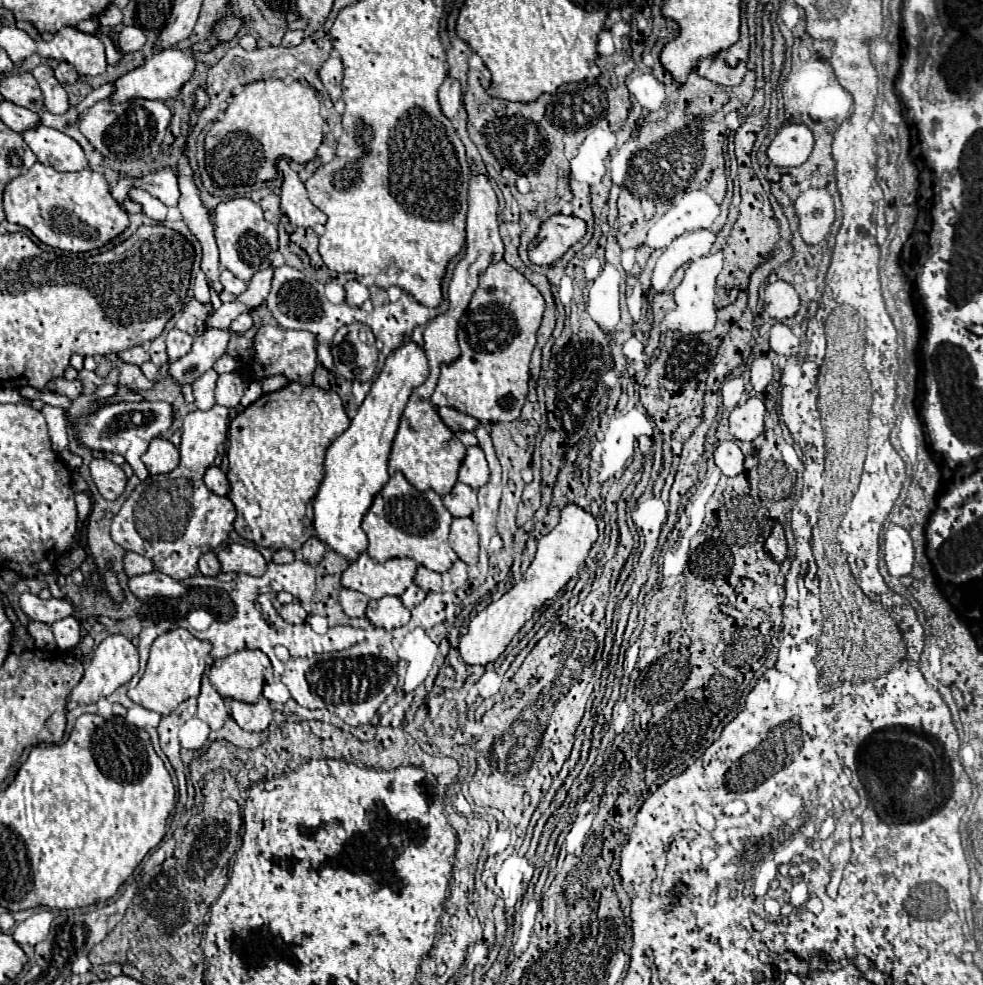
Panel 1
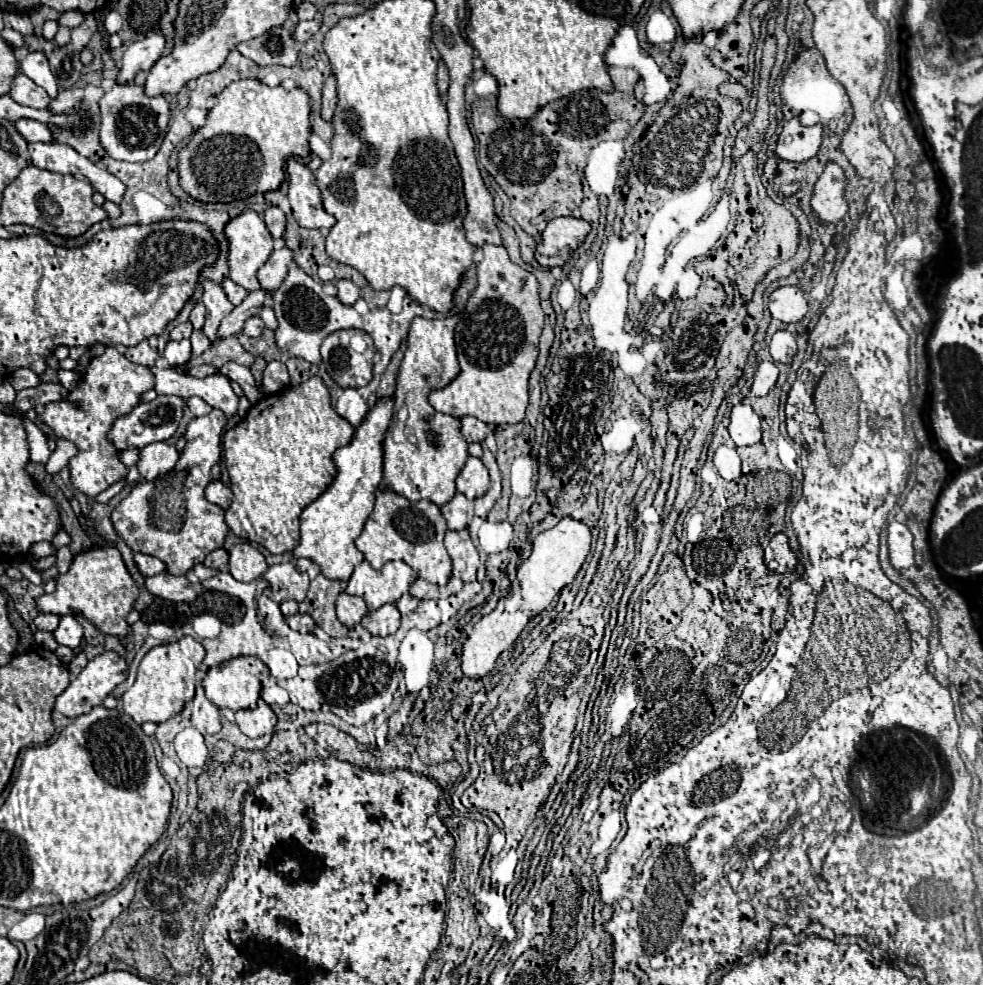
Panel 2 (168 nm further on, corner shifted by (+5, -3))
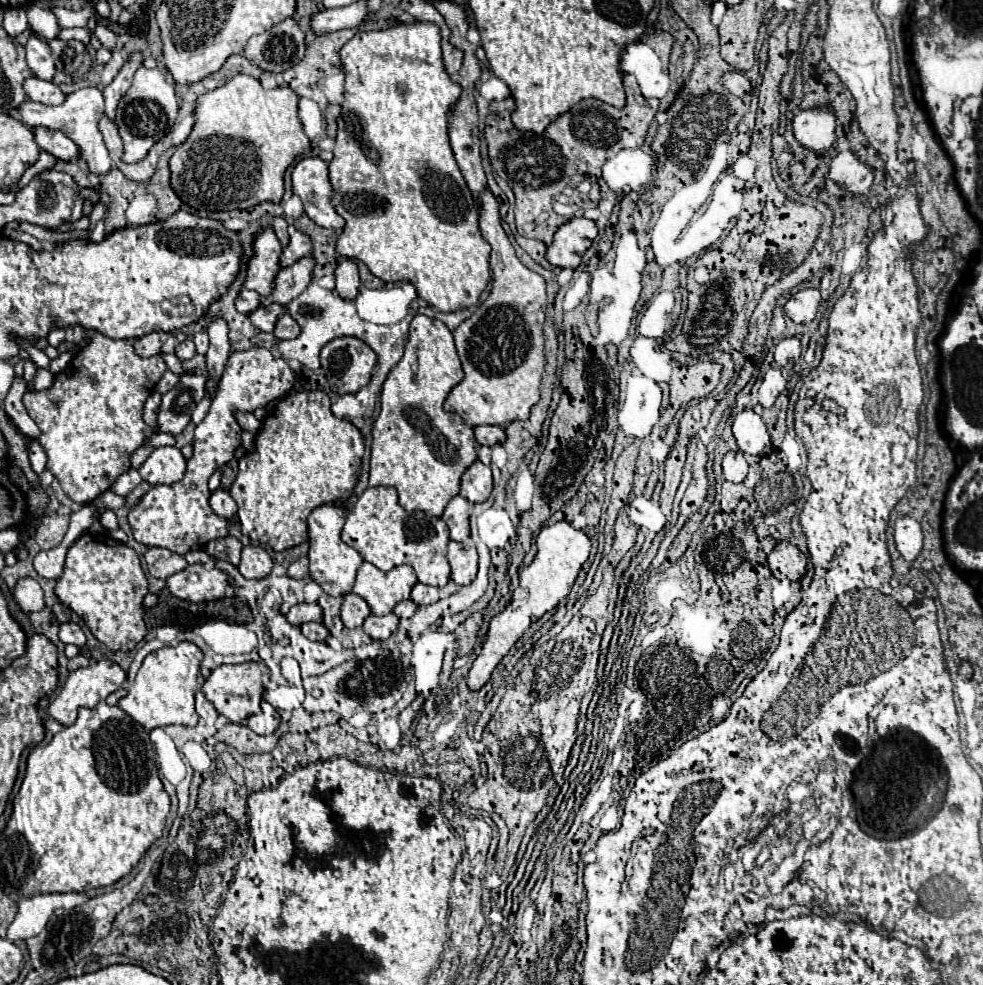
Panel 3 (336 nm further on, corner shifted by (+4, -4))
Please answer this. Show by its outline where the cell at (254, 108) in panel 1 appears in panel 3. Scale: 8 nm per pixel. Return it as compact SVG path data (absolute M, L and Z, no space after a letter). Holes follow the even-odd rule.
M235 75L223 87L201 95L195 103L195 125L185 143L181 143L171 161L171 187L177 191L177 197L195 211L233 211L249 209L253 205L271 201L279 203L283 197L283 175L289 165L299 157L311 153L311 141L303 133L303 125L297 117L295 91L287 87L263 89L261 83L251 75ZM227 141L227 157L223 157L223 143Z

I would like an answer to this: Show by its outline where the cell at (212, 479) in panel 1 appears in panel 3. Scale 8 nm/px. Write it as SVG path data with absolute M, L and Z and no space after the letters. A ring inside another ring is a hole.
M223 489L213 491L209 503L211 503L211 509L213 509L219 517L223 517L223 519L231 519L231 517L237 513L235 501L233 501L231 495L229 495L227 491L223 491Z

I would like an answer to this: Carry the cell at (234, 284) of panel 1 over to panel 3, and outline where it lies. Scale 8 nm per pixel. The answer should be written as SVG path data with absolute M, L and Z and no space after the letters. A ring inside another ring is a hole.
M245 287L241 289L241 293L239 293L237 301L235 301L237 311L239 311L241 315L253 313L253 311L259 307L259 303L261 303L261 295L257 295L257 291L249 291L249 289L245 289Z

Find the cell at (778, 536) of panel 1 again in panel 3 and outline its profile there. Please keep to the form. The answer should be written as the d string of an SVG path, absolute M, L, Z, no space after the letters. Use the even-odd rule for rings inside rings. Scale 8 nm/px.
M779 541L775 549L769 553L767 561L769 561L771 573L777 579L789 579L789 581L801 579L807 565L807 557L787 541Z

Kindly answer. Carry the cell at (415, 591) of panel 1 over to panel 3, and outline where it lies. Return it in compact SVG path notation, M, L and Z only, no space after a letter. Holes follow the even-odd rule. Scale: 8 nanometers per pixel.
M409 599L409 601L401 601L401 603L397 603L395 609L393 609L393 613L395 613L397 617L413 617L415 609L417 609L417 605Z

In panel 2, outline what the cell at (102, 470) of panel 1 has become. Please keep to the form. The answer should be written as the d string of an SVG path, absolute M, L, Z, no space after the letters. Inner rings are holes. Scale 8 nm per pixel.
M108 346L102 356L90 362L82 384L68 394L68 400L46 404L44 414L40 414L40 418L54 430L56 436L62 436L78 446L78 454L68 464L70 480L86 496L98 496L108 486L128 474L128 468L118 460L118 450L112 446L106 434L112 422L138 406L140 394L150 388L154 388L154 376L150 368L132 364L130 360L126 360L124 354Z

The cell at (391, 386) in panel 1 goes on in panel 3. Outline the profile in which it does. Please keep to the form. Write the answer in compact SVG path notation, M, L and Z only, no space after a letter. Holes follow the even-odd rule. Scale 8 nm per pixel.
M321 505L317 507L307 523L309 523L309 571L311 579L327 593L333 597L343 597L353 589L355 583L355 573L361 567L363 559L361 555L349 547L347 543L341 541L341 529L345 523L347 511L345 507L335 507L335 505Z

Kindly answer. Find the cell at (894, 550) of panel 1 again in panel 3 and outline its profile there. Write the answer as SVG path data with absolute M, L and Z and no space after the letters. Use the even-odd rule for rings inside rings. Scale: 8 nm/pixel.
M901 517L895 521L895 543L899 553L907 559L913 561L923 547L923 531L919 521L915 521L913 517Z

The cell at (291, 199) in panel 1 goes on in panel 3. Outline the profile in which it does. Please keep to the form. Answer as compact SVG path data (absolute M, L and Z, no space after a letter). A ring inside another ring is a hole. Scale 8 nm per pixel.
M321 157L301 159L293 169L293 193L301 197L305 213L319 225L341 231L345 219L337 215L331 199L335 195L329 183L329 163Z

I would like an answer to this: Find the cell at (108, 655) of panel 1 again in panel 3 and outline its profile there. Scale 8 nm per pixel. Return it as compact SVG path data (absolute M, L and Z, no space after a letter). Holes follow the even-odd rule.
M109 659L91 663L91 665L85 667L85 669L77 669L77 671L73 671L73 673L69 673L69 677L67 677L67 681L65 681L61 693L53 697L53 701L49 703L47 711L49 711L49 715L51 715L57 723L61 723L63 727L69 727L69 725L73 725L75 719L77 719L77 709L79 709L79 707L91 707L91 709L93 709L101 699L105 699L107 695L111 695L113 691L117 691L117 689L123 685L125 679L127 679L127 677L125 677L125 671L123 671L117 663L113 663L113 661L109 661Z

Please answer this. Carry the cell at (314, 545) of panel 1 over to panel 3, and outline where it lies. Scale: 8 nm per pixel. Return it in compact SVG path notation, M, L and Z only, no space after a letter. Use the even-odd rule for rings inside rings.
M307 557L297 559L295 563L291 563L291 567L287 569L287 573L291 575L291 579L307 579L309 577L309 567L307 567Z

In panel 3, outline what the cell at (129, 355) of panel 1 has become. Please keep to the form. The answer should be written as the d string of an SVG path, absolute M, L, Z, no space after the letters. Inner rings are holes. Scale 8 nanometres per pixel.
M149 333L149 335L143 335L141 339L135 339L135 353L141 357L153 357L161 353L159 333Z

